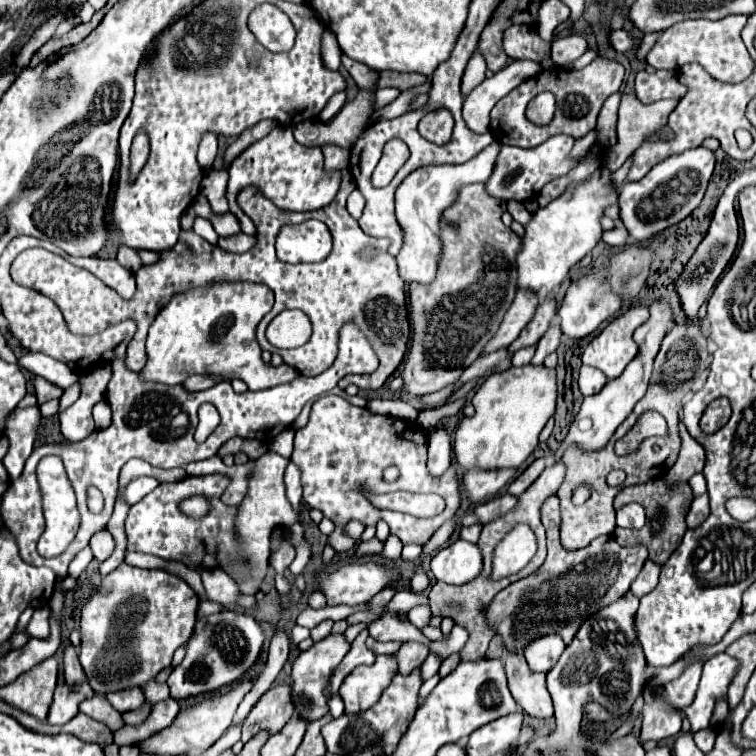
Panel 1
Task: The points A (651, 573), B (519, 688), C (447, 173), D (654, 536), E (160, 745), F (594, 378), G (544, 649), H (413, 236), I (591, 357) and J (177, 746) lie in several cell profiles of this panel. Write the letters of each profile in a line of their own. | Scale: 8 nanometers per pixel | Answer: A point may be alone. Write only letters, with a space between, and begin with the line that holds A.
A
B
C H
D
E J
F
G
I

